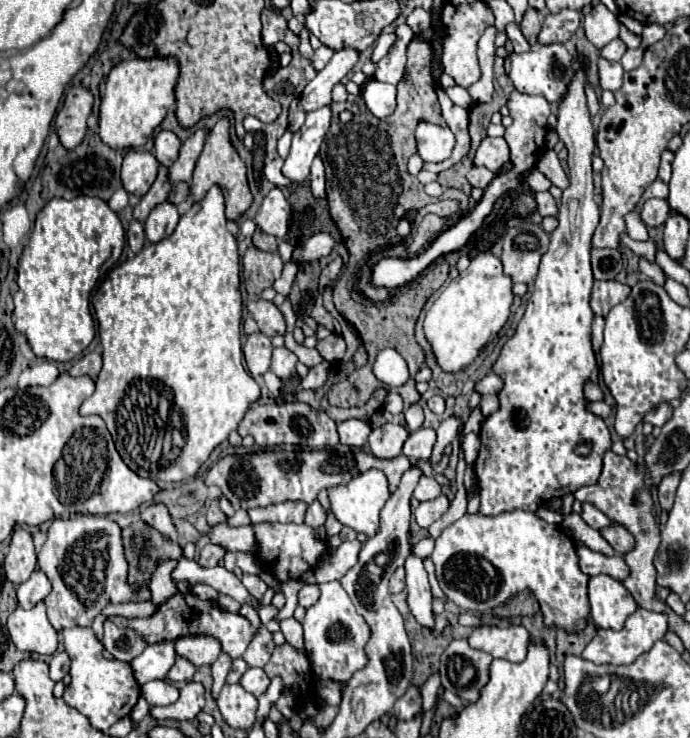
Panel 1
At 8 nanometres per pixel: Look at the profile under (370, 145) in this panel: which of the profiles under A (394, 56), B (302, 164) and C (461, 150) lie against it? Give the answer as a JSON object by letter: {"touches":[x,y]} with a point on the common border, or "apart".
{"A":{"touches":[405,63]},"B":{"touches":[322,141]},"C":{"touches":[442,115]}}

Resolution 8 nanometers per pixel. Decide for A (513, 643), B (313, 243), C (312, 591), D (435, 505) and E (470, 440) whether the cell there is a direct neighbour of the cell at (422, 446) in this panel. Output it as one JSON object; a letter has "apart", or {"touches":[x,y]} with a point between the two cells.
{"A":"apart","B":"apart","C":"apart","D":"apart","E":"apart"}

